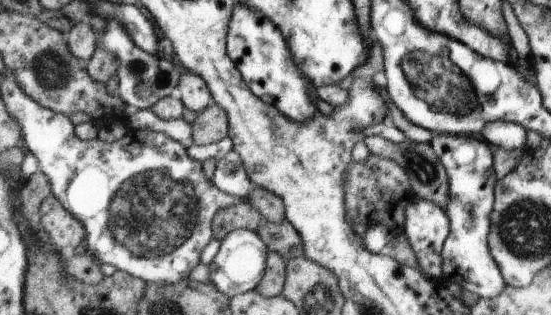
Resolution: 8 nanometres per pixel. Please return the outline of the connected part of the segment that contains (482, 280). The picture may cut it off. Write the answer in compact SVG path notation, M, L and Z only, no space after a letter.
M432 134L432 139L427 142L448 175L448 203L444 213L448 218L448 233L442 244L441 276L444 282L455 282L459 288L477 294L478 298L490 299L499 296L506 285L501 278L499 269L489 252L487 246L487 233L491 228L491 212L493 202L493 164L491 164L491 152L485 146L485 142L469 138L467 135Z

